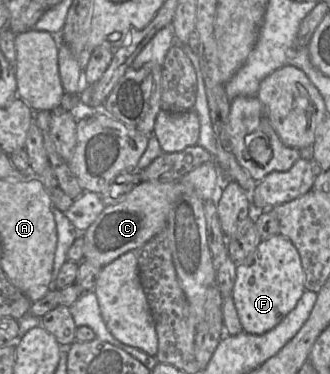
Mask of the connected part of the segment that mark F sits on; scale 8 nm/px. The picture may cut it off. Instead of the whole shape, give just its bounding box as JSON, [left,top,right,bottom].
[232,234,305,334]

